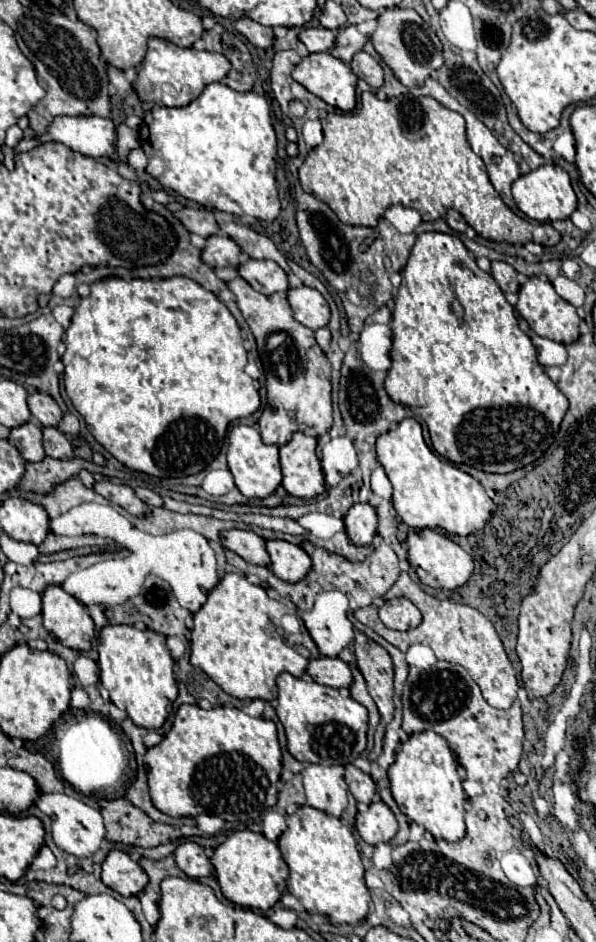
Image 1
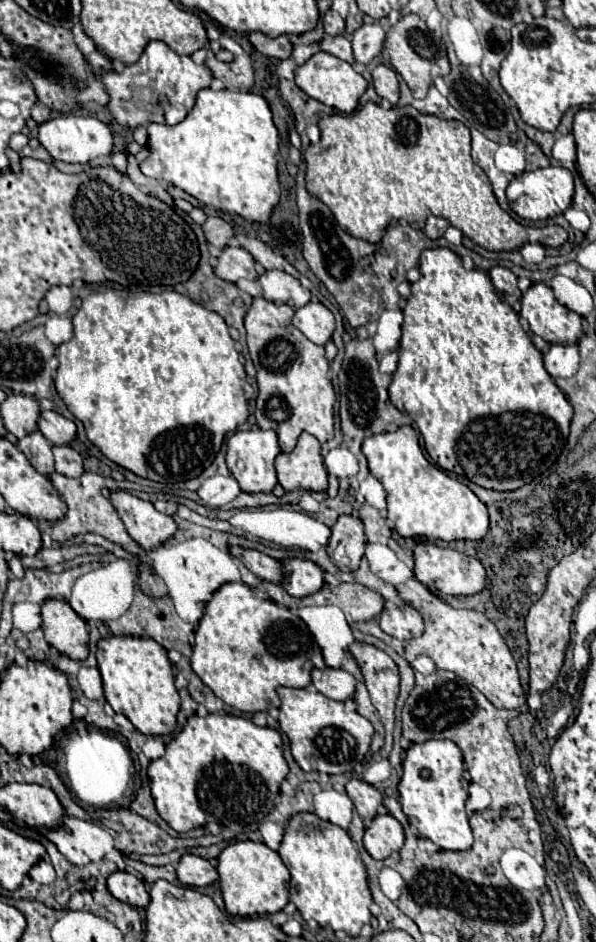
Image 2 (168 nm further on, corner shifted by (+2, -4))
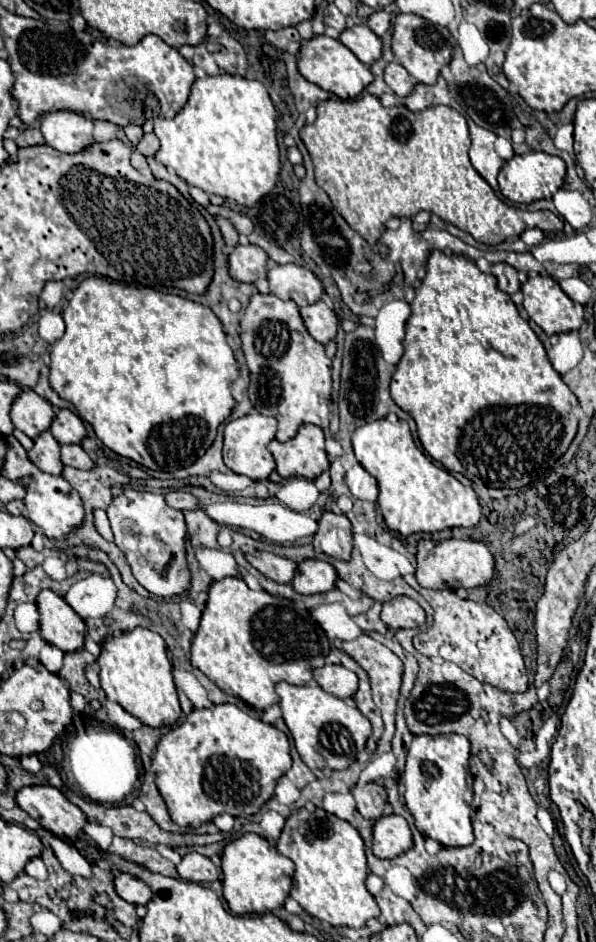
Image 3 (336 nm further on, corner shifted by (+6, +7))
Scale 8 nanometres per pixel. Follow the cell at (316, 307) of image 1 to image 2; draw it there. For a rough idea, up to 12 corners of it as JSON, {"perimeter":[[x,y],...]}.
{"perimeter":[[310,301],[292,325],[320,347],[332,339],[334,315]]}

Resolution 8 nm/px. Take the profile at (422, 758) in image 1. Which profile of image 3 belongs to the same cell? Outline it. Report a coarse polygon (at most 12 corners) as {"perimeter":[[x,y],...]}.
{"perimeter":[[414,736],[404,802],[444,846],[474,842],[470,742]]}

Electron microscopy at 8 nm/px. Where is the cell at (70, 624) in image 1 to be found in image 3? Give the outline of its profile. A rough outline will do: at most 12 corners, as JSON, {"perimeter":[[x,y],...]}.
{"perimeter":[[42,590],[40,634],[64,652],[84,644],[86,624],[62,596]]}

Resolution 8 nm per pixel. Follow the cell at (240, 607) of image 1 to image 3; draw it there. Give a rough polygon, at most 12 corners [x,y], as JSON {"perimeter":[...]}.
{"perimeter":[[212,582],[192,666],[256,710],[330,646],[306,608]]}

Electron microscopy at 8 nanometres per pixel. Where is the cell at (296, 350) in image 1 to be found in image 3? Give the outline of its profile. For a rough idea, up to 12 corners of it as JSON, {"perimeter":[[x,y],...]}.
{"perimeter":[[256,292],[240,334],[276,440],[328,430],[332,362],[296,302]]}

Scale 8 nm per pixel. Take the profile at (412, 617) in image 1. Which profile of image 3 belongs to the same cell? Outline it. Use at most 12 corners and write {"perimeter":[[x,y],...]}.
{"perimeter":[[408,596],[384,602],[380,618],[392,630],[420,628],[424,610]]}

